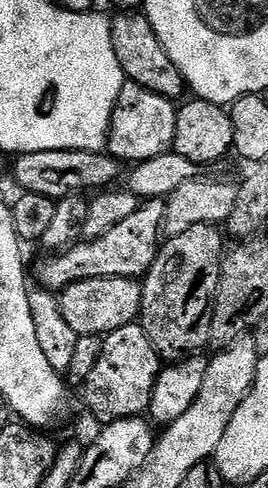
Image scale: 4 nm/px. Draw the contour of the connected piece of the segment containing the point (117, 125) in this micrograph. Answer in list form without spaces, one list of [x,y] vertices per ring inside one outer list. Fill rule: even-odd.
[[[125,85],[108,121],[107,153],[122,164],[145,162],[159,154],[169,153],[172,150],[176,111],[177,107],[169,99],[144,90],[141,86]]]

